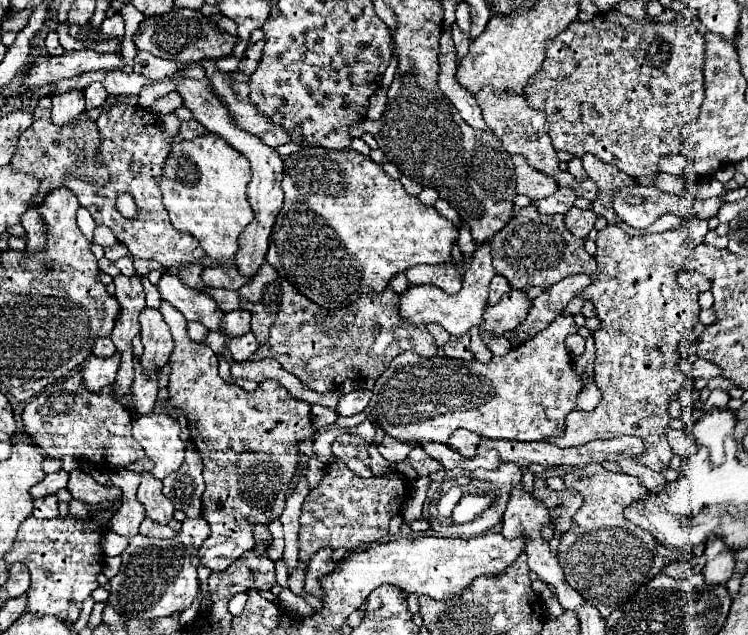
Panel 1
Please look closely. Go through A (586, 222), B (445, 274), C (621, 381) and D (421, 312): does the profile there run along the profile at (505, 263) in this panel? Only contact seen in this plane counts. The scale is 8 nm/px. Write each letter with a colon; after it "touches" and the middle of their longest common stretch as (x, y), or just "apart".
A: touches (570, 230)
B: apart
C: touches (596, 264)
D: touches (491, 258)

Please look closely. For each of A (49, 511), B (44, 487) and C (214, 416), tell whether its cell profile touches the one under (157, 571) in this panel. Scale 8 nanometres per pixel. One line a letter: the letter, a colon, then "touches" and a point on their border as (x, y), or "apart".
A: apart
B: apart
C: touches (206, 538)

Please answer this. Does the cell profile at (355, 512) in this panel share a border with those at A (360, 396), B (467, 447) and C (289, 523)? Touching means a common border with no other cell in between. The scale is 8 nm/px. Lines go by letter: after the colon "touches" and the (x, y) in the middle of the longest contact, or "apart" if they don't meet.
A: apart
B: apart
C: touches (299, 527)

